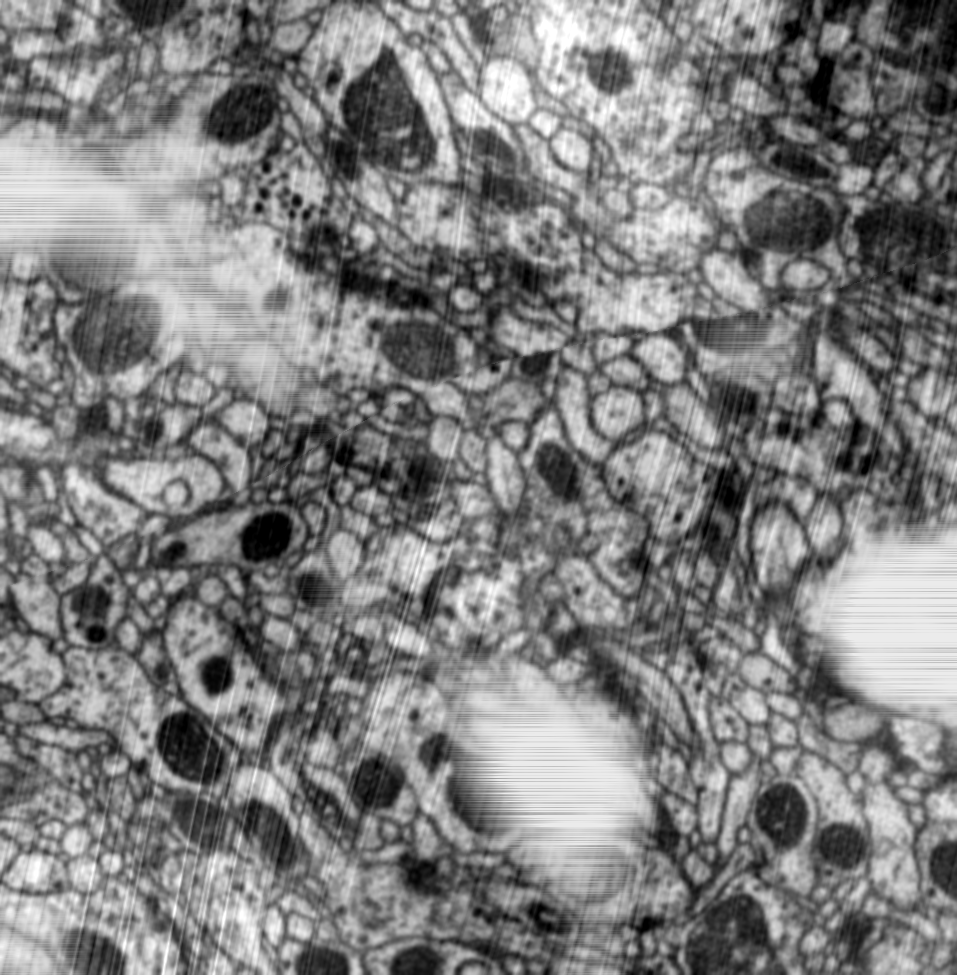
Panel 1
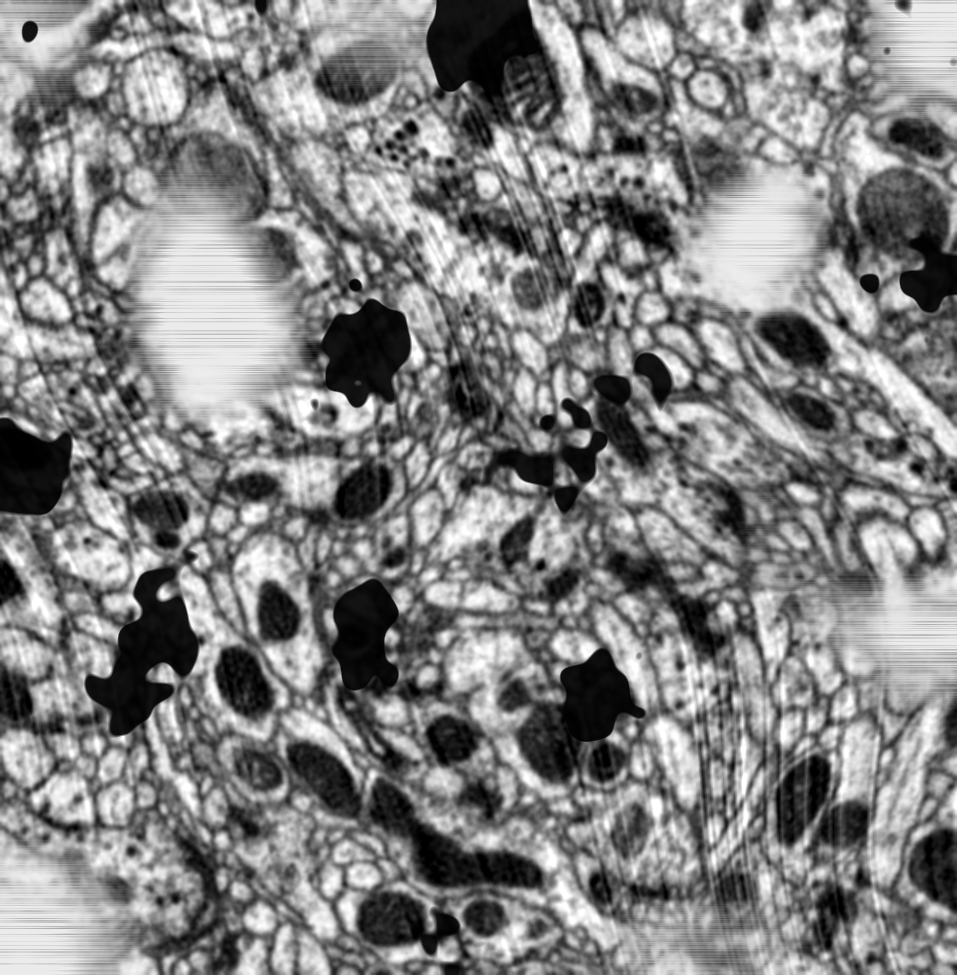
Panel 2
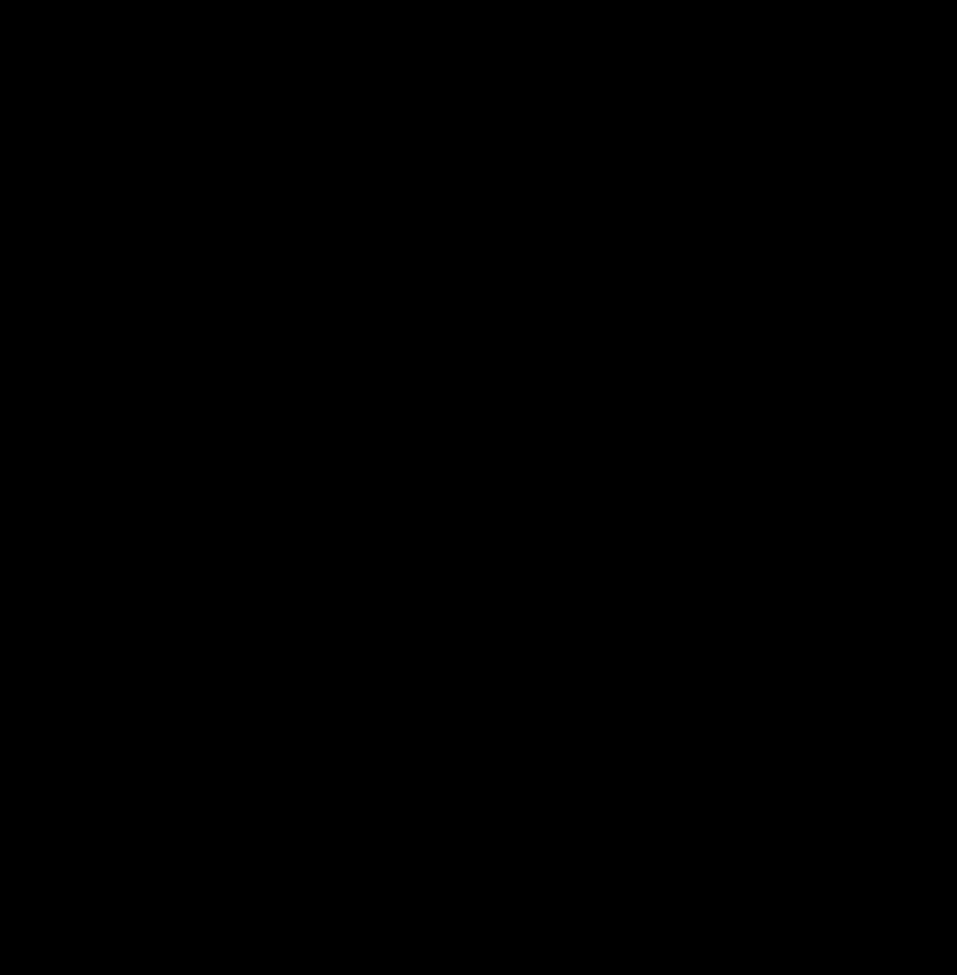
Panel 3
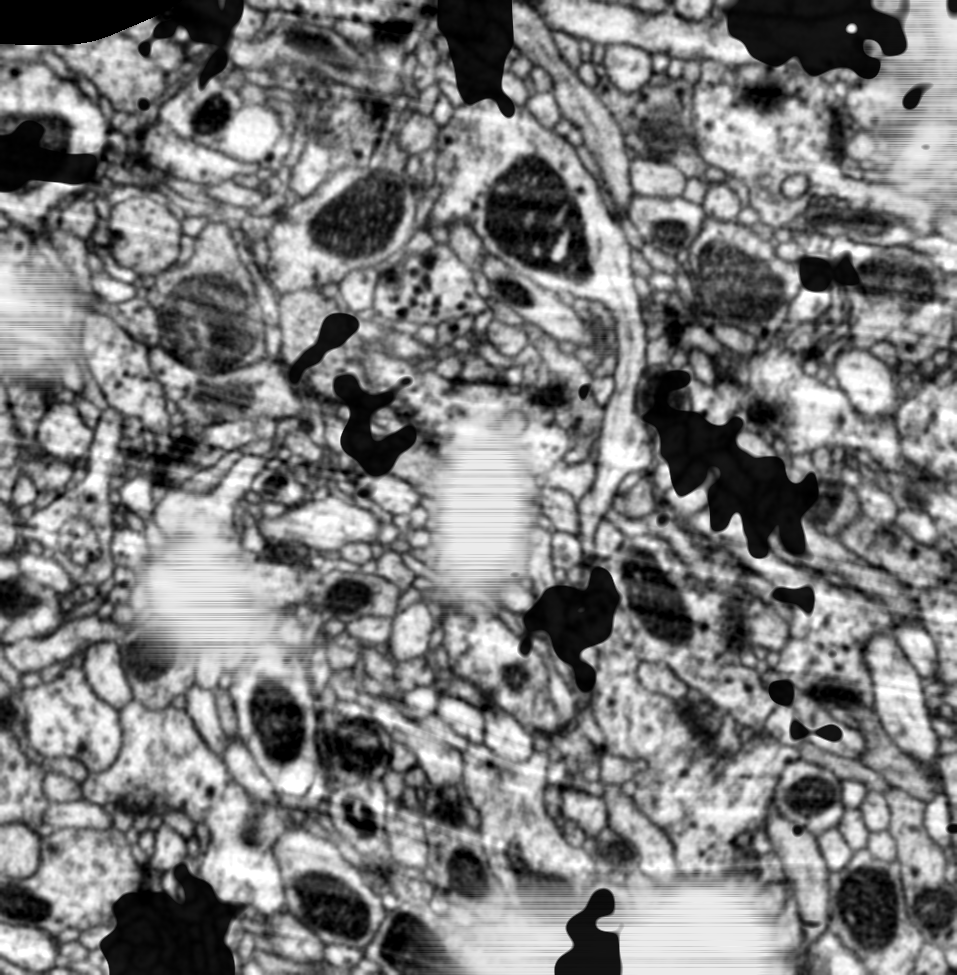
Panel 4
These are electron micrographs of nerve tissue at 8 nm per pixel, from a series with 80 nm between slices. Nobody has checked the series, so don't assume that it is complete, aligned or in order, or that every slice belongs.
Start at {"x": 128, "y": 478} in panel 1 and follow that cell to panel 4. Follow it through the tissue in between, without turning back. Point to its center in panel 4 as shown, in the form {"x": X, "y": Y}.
{"x": 325, "y": 525}

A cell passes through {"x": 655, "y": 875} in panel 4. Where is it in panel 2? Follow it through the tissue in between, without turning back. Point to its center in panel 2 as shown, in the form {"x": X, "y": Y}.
{"x": 630, "y": 660}

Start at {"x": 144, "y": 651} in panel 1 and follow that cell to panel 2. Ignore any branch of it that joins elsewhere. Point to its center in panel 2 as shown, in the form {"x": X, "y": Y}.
{"x": 219, "y": 581}

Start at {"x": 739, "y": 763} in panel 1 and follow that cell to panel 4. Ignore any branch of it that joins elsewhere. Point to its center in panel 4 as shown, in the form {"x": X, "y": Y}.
{"x": 838, "y": 855}

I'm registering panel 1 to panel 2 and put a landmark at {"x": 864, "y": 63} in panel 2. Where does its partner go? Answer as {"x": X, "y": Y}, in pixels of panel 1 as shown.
{"x": 722, "y": 106}

